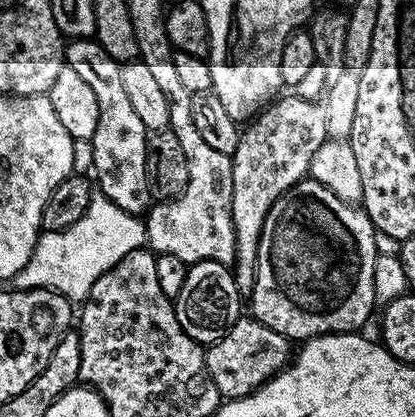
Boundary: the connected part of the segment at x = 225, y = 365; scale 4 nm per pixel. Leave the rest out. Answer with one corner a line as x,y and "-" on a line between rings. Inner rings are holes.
243,314
215,344
205,349
205,353
206,369
212,382
216,382
218,393
226,400
239,400
250,396
261,384
267,384
290,363
292,342
284,334
276,334
276,330

